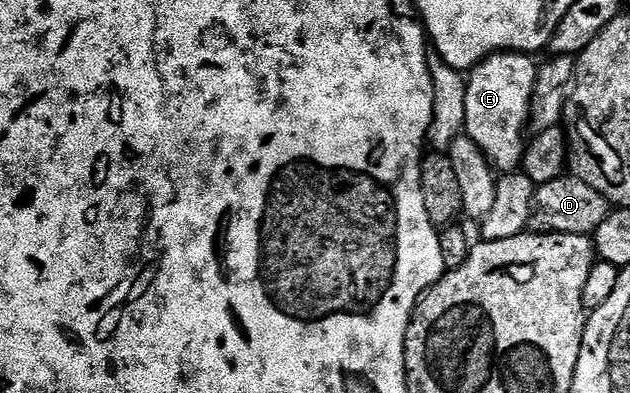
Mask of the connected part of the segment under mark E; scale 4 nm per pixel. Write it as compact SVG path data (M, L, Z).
M493 52L470 69L466 77L464 133L479 146L490 165L505 174L516 171L522 163L522 134L539 69L534 60L524 52Z

